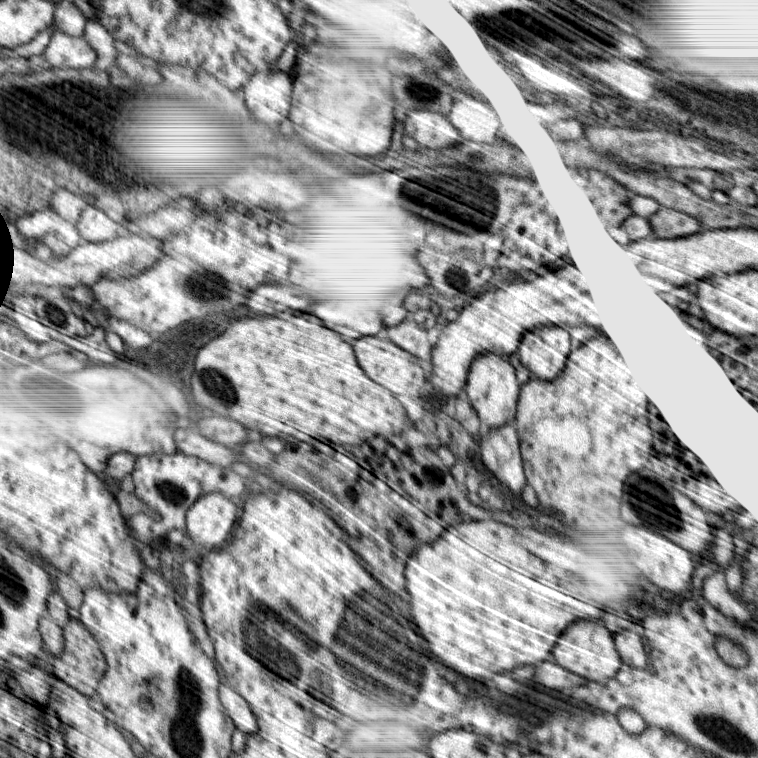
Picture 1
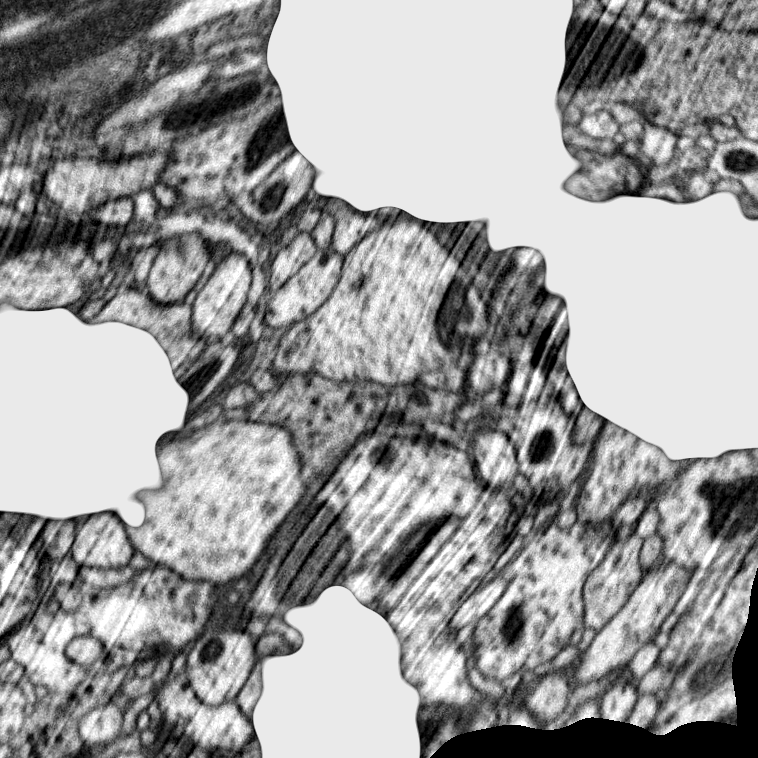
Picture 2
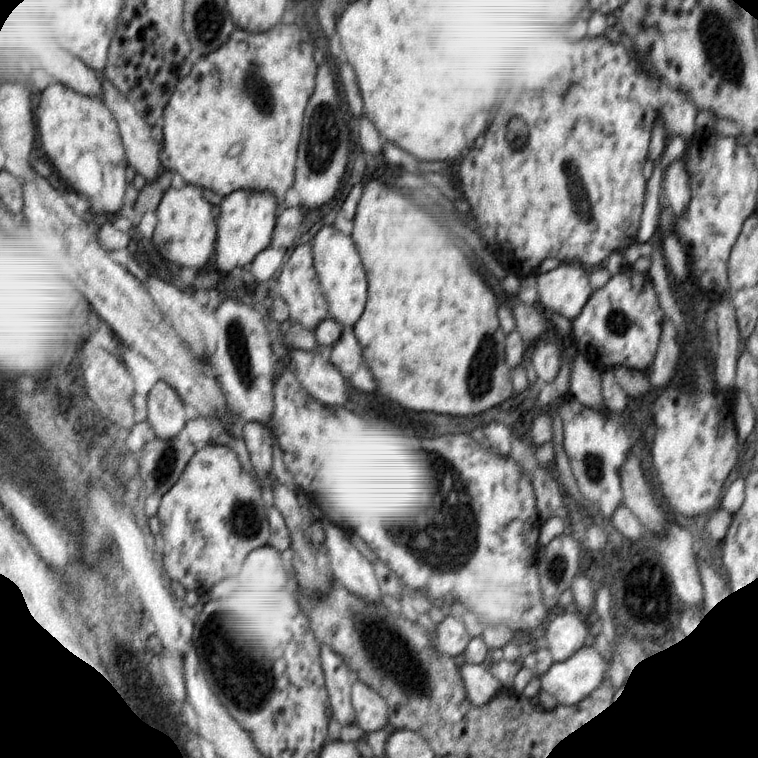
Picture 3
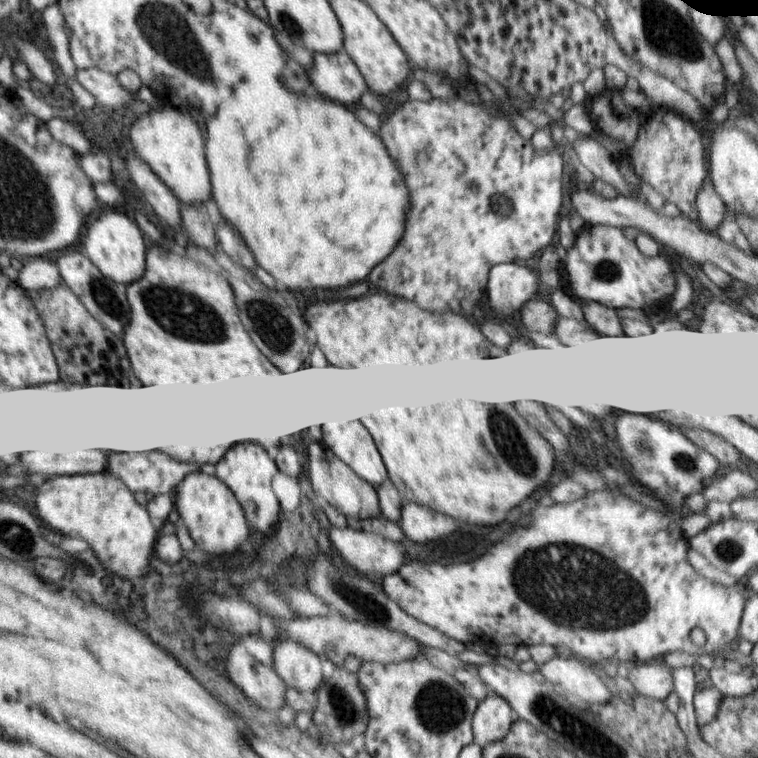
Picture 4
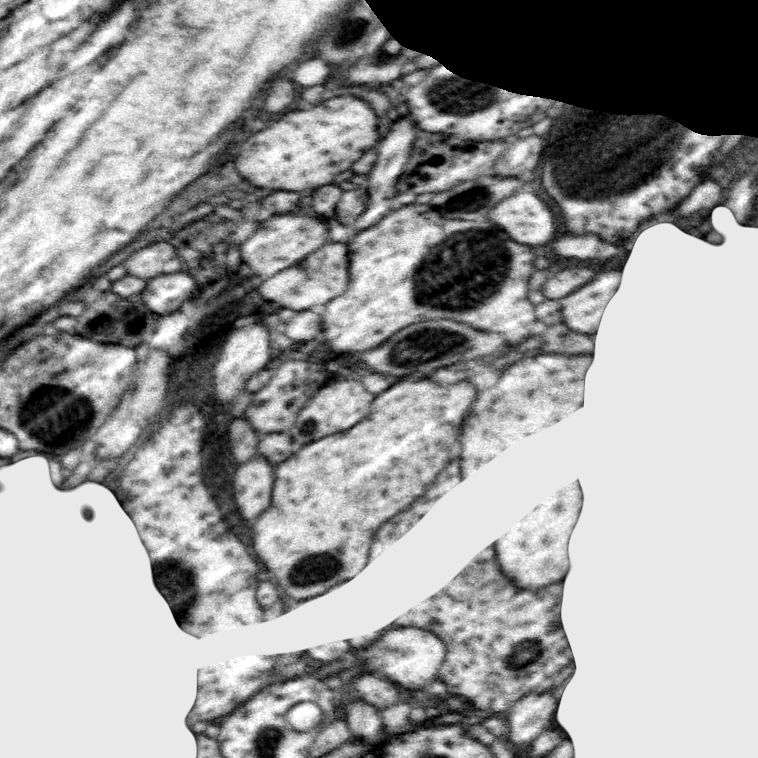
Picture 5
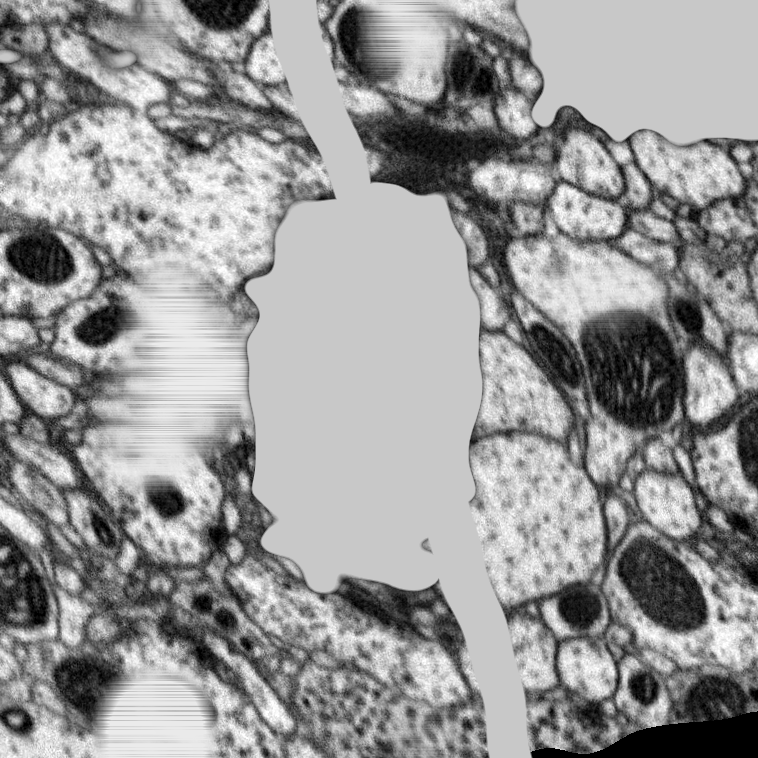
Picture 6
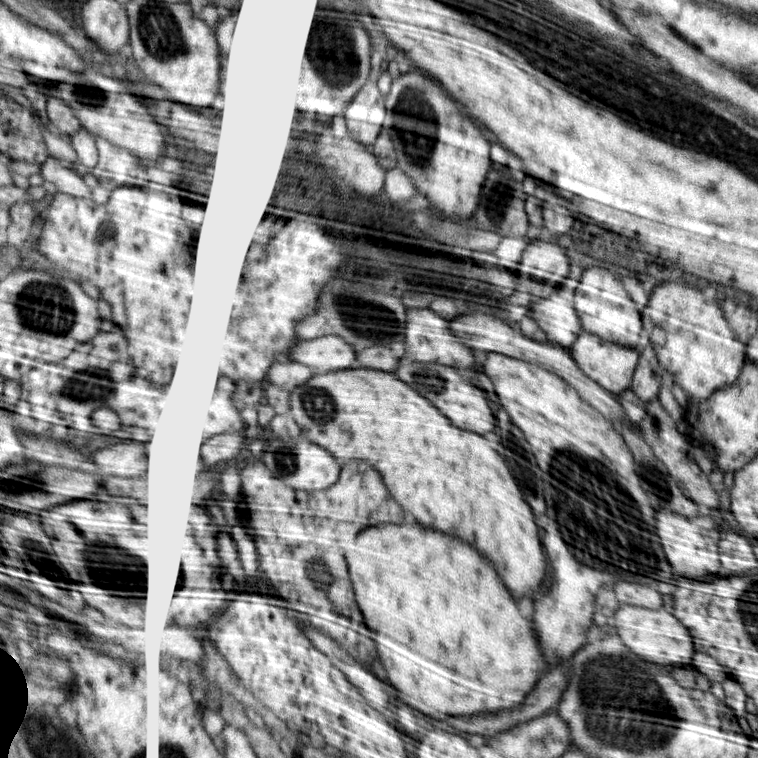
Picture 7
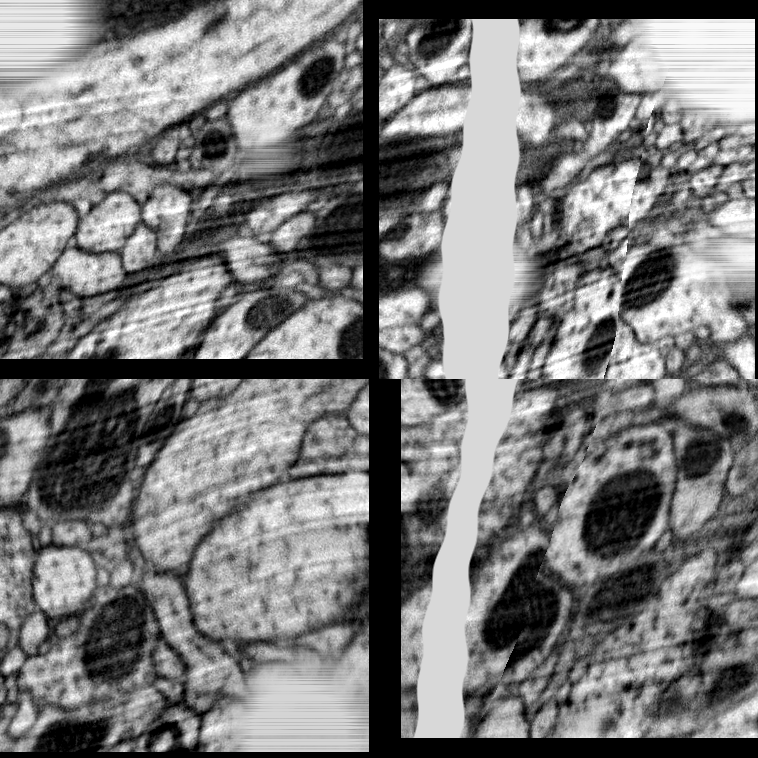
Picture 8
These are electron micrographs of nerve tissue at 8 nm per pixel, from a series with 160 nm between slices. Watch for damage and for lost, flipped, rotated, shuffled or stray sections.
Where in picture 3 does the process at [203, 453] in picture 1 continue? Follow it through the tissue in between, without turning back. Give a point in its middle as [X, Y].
[585, 385]

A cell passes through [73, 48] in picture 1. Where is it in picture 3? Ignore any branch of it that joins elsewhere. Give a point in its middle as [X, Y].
[409, 751]

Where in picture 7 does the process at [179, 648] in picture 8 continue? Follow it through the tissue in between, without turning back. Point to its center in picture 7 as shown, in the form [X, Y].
[599, 505]

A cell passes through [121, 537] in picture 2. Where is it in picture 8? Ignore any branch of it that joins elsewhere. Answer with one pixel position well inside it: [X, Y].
[64, 576]

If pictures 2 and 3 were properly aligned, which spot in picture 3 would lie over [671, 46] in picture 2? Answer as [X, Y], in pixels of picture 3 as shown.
[462, 746]

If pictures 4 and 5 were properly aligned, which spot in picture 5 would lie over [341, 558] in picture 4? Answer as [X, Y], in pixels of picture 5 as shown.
[231, 362]

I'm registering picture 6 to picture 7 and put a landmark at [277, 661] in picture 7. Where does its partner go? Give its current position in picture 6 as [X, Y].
[284, 604]

